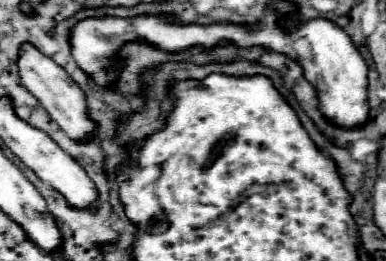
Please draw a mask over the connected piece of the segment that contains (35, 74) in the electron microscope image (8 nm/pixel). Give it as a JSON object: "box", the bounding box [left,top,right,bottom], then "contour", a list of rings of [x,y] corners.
{"box":[18,43,94,141],"contour":[[[22,43],[18,53],[18,73],[22,79],[22,85],[42,103],[42,107],[50,113],[50,117],[62,127],[62,131],[76,139],[76,141],[88,141],[94,135],[94,121],[86,115],[86,97],[82,89],[72,81],[72,77],[54,63],[52,57],[44,55],[40,49],[36,49],[32,43]]]}

